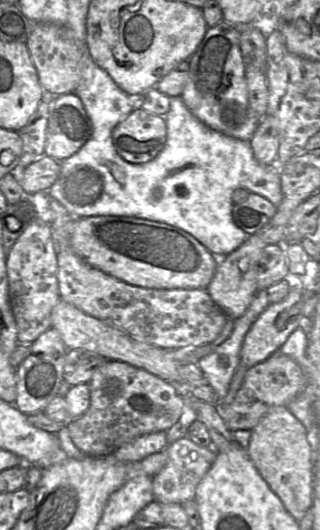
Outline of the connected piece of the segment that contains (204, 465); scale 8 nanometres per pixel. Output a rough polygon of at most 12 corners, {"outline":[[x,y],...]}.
{"outline":[[183,437],[166,446],[153,476],[160,504],[195,500],[217,457]]}

